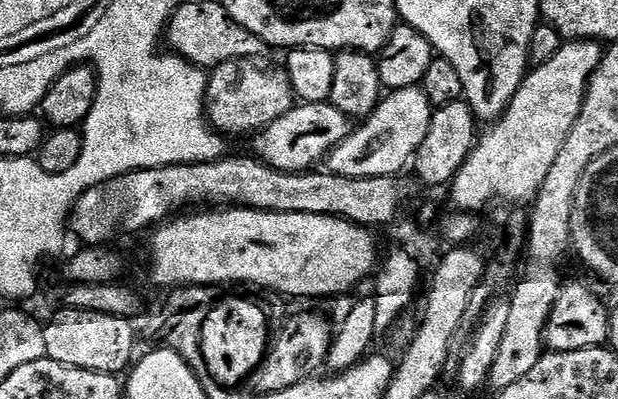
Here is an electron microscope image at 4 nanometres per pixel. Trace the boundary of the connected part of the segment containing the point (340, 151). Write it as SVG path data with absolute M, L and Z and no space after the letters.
M420 86L392 89L377 109L358 123L358 128L356 125L343 142L330 150L328 171L343 178L383 178L404 173L404 168L412 165L419 146L423 146L423 138L427 138L434 111L433 103Z

